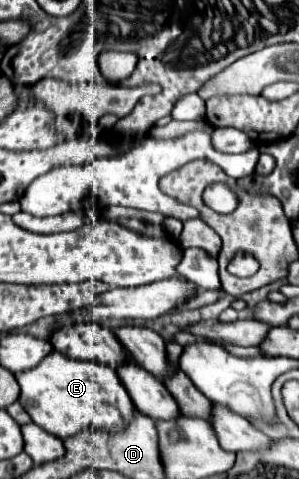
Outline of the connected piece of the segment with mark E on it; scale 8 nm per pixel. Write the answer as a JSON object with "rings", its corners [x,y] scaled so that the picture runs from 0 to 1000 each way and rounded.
{"rings":[[[174,735],[134,764],[54,781],[67,802],[67,843],[100,864],[114,885],[154,902],[221,919],[288,894],[328,894],[341,902],[401,902],[435,889],[455,864],[455,848],[435,835],[388,772],[348,760],[274,756]]]}

